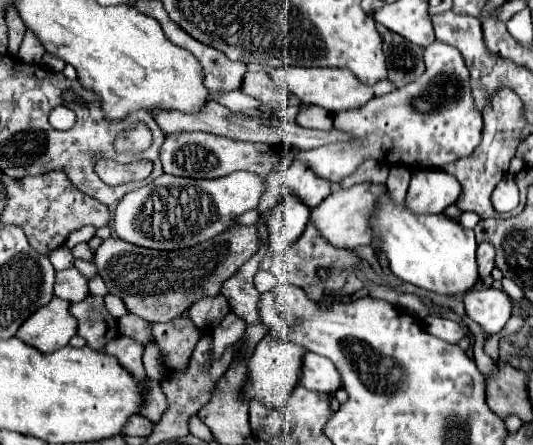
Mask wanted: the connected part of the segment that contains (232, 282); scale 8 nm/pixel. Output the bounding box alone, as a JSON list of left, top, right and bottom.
[222,221,268,323]

